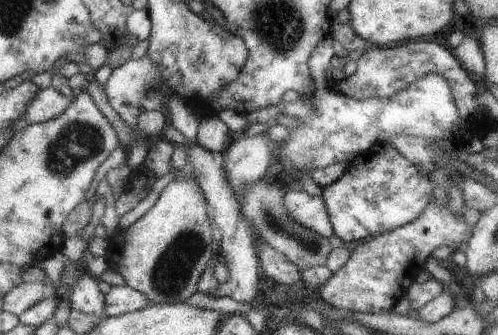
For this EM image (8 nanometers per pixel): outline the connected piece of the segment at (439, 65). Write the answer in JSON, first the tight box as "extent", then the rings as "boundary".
{"extent":[332,39,481,117],"boundary":[[[441,39],[408,40],[395,45],[371,48],[363,52],[357,62],[357,70],[341,81],[332,83],[335,91],[355,99],[371,97],[391,97],[399,87],[413,83],[424,73],[439,73],[447,79],[455,99],[459,117],[470,117],[475,112],[481,99],[477,97],[475,83],[461,67],[451,48]]]}

